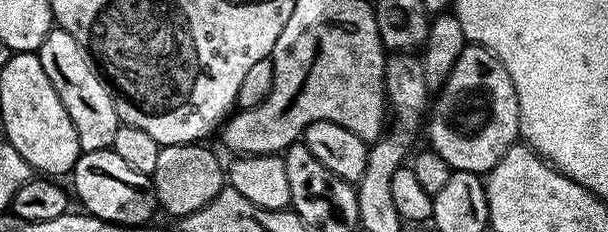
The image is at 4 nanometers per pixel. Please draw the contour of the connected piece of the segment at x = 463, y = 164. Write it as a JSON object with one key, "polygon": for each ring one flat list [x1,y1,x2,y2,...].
{"polygon":[[469,43,458,54,450,78,439,89,437,98,426,116,426,136,431,151,446,158,457,172,487,174,511,150,520,136,518,94,506,66,498,62,493,52]]}

